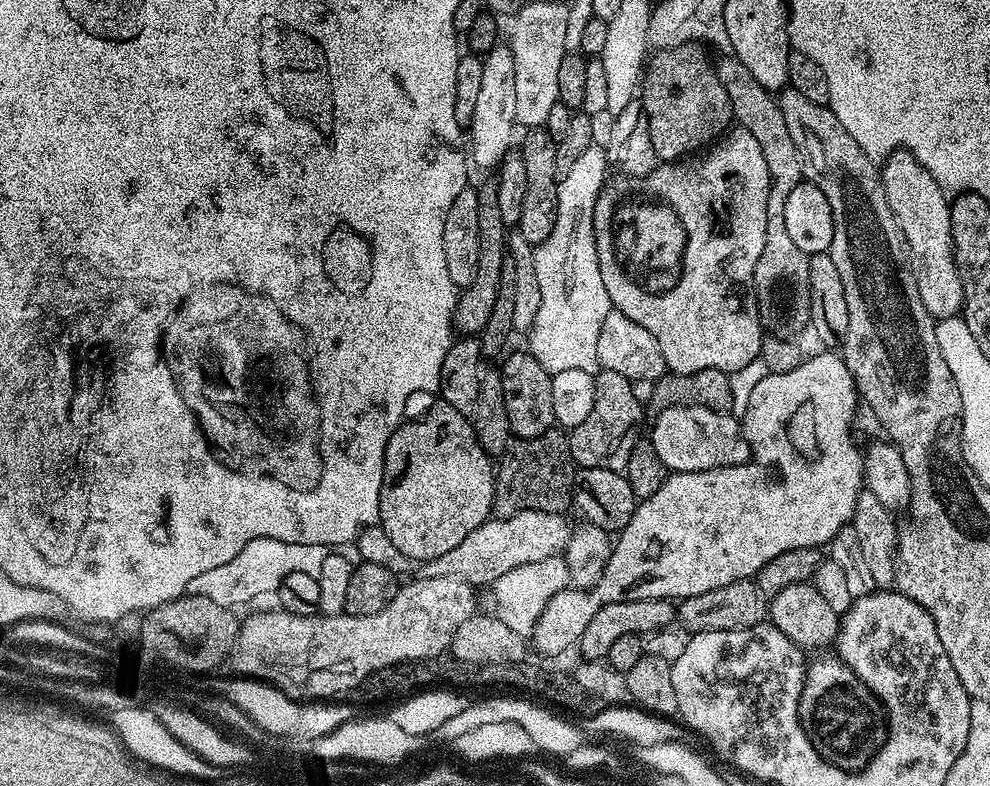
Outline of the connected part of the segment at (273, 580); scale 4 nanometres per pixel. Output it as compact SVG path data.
M274 538L251 539L247 548L231 564L216 567L215 571L193 580L188 595L215 598L220 604L240 608L252 600L277 593L288 574L306 573L316 576L329 551L329 547L322 544L303 545L281 542Z

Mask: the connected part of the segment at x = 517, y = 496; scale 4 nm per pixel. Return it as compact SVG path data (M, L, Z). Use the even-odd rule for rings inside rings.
M553 430L535 436L534 438L509 439L504 453L498 458L496 468L496 489L494 490L494 502L492 503L492 516L497 520L510 518L514 514L522 514L526 510L538 510L546 514L564 514L567 508L573 507L572 487L574 486L574 474L578 465L570 454L570 442L563 431Z

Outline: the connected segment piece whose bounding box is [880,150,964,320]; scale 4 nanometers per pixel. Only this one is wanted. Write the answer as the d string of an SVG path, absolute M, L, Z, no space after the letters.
M893 151L880 168L882 186L886 190L886 202L894 210L898 226L906 234L908 259L912 262L912 273L918 282L918 294L922 294L922 306L936 320L946 320L964 307L964 287L954 262L952 235L950 234L949 197L944 188L934 182L930 170L914 158L912 152Z

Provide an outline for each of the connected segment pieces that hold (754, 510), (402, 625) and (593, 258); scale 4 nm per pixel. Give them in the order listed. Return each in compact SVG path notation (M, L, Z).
M820 350L817 356L810 355L804 358L800 365L794 370L786 373L772 373L762 378L758 386L751 391L749 406L742 419L742 431L752 448L752 455L746 464L735 464L725 468L715 468L714 470L702 470L701 472L673 472L667 480L658 486L658 491L650 494L650 498L639 501L630 518L630 522L615 537L612 553L606 562L606 570L602 570L602 578L592 588L564 588L550 602L546 602L546 610L538 618L534 626L530 640L531 643L543 652L549 652L554 658L560 656L567 648L575 649L582 638L582 630L592 619L602 606L610 602L622 602L623 600L671 600L679 602L686 598L694 598L698 594L706 594L706 590L718 590L718 586L730 586L730 582L739 580L751 580L757 572L770 562L770 558L778 558L778 554L786 554L786 550L798 550L799 548L820 548L828 546L843 527L850 524L855 510L855 503L858 502L859 494L864 488L864 452L856 445L856 440L852 437L852 419L856 416L856 404L858 405L858 393L856 383L850 374L850 370L845 366L843 359L836 356L835 351Z
M415 578L409 584L405 583L397 592L396 597L382 610L373 616L326 616L317 614L315 616L299 616L293 612L275 610L276 612L256 612L247 621L246 619L240 625L240 633L236 639L236 647L233 648L230 657L231 667L242 670L245 677L258 680L266 678L271 685L275 685L281 691L291 697L303 698L305 701L323 701L325 698L340 698L343 692L359 689L360 683L370 675L371 672L380 672L383 668L390 665L400 664L402 661L425 660L434 656L443 656L451 649L454 634L448 636L452 628L452 616L446 616L446 608L442 606L442 578Z
M593 143L575 160L574 166L570 166L570 170L559 177L556 185L558 222L554 222L554 230L550 230L546 242L537 244L534 248L534 269L542 300L529 340L535 344L531 350L532 356L542 362L547 372L586 370L595 374L601 371L598 362L598 330L602 330L602 322L606 322L606 314L613 311L613 306L610 294L606 294L606 286L602 283L602 270L598 266L598 250L594 238L594 206L609 179L608 172L610 173L610 165L607 151L601 145Z

